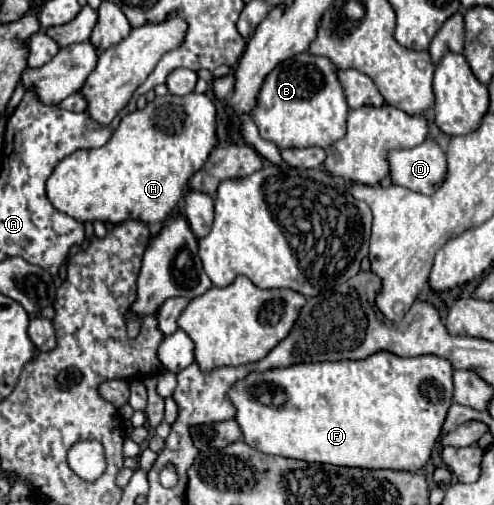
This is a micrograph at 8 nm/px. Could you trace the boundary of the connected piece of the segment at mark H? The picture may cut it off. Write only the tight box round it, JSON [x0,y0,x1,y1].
[47,94,217,224]

